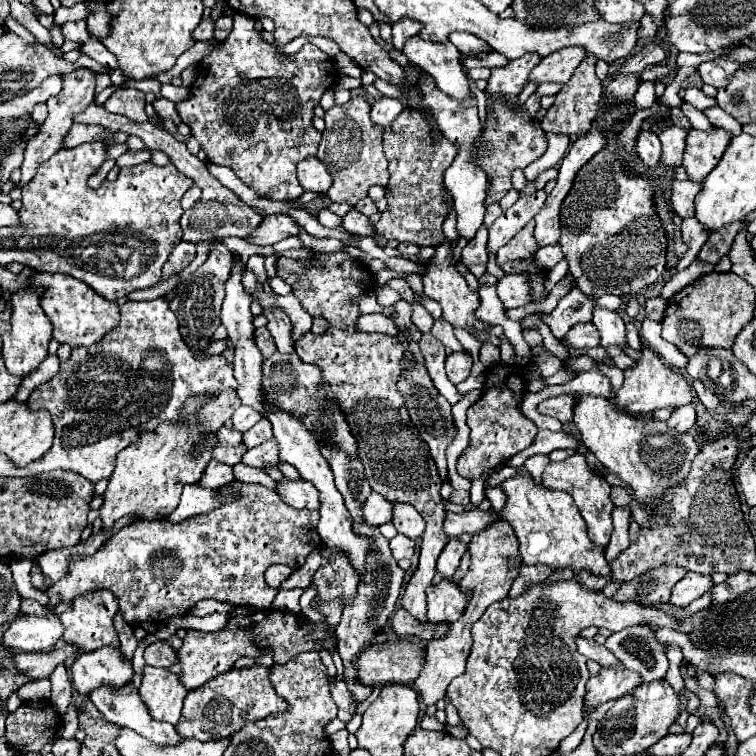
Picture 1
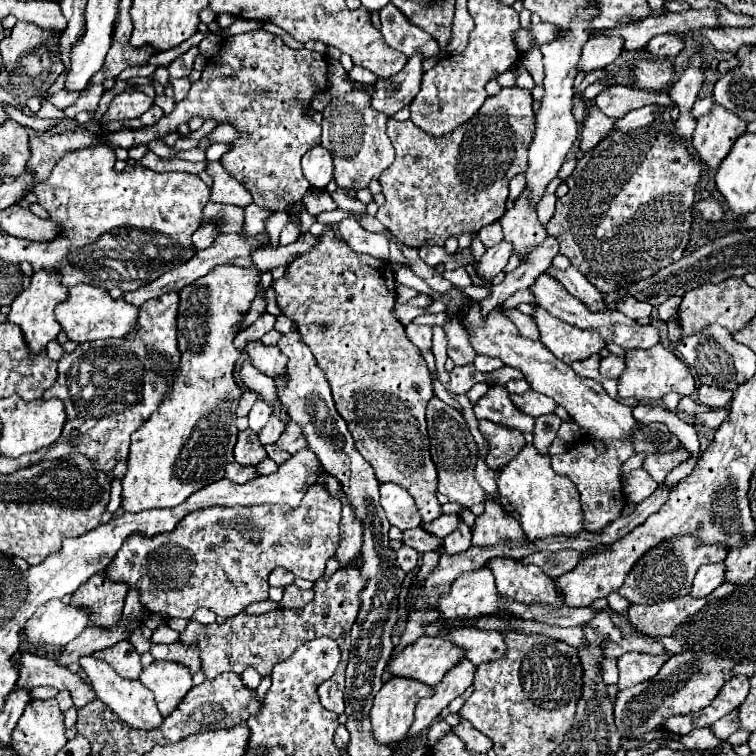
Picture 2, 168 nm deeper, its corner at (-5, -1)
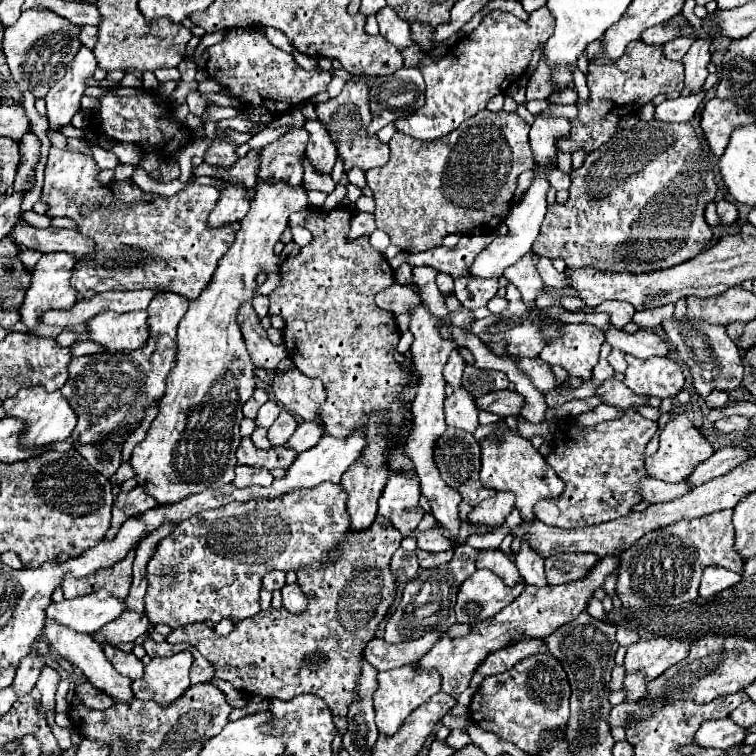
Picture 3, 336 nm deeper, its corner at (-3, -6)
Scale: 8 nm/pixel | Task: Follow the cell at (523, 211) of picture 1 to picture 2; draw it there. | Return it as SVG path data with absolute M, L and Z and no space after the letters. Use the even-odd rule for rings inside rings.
M502 239L494 247L486 249L486 253L482 255L480 267L478 267L478 275L484 281L490 281L494 275L498 275L506 267L510 255L512 255L512 245L508 245L508 241Z

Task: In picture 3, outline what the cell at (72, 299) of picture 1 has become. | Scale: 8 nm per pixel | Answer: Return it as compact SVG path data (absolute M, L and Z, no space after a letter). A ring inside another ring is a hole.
M100 312L88 322L88 334L94 342L116 350L138 350L148 340L148 314L146 312Z

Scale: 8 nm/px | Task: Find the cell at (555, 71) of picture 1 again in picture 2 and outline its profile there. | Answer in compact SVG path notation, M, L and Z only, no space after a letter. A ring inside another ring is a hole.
M594 35L586 41L582 55L580 55L580 69L578 71L592 71L598 67L610 65L622 53L622 39L620 37L602 37Z

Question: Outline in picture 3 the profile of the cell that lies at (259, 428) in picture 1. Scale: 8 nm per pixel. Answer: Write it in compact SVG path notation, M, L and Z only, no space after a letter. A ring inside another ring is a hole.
M280 412L276 422L268 428L268 440L270 440L270 444L272 446L286 444L296 428L298 428L298 420L290 412Z

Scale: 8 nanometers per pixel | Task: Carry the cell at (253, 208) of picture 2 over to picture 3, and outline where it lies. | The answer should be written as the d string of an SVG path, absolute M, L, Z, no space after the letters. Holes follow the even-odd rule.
M256 182L254 198L248 214L240 222L241 227L236 234L234 244L218 262L218 270L210 282L198 296L198 300L190 302L186 316L178 326L178 360L166 380L166 394L160 400L158 416L152 422L144 442L140 442L130 458L130 464L136 472L138 486L146 490L146 494L154 496L160 504L180 502L190 494L198 494L208 488L218 488L230 484L234 480L236 468L236 450L240 442L240 422L244 418L242 406L252 396L254 382L254 364L246 352L240 326L236 322L236 314L240 304L254 300L256 274L260 270L278 272L280 258L274 254L274 244L280 240L282 232L288 228L290 212L298 212L308 206L308 196L304 186L290 186L288 182Z

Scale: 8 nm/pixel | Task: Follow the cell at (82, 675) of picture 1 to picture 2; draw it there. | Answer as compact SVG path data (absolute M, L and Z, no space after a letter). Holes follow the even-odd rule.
M120 641L108 649L96 651L94 657L112 665L112 669L124 679L138 679L142 673L140 655L130 641Z

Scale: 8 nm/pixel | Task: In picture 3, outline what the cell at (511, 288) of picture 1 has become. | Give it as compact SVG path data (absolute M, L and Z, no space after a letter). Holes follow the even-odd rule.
M614 326L606 332L606 342L612 348L618 348L626 354L632 354L636 358L650 358L650 356L668 356L670 344L666 344L658 334L638 330L636 334L626 334L624 330L616 330Z

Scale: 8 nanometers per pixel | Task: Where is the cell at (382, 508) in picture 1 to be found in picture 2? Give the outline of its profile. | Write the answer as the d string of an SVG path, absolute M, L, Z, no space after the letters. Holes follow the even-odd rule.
M382 483L380 485L380 505L390 525L396 525L402 531L420 525L420 515L416 513L414 499L408 493L404 493L402 487L394 483Z

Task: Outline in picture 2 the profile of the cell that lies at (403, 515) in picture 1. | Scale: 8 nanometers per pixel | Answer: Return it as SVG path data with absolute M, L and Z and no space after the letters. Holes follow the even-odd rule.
M422 527L416 529L406 529L402 543L416 549L418 553L426 553L426 551L436 551L442 547L442 539L440 537L432 537L428 531L424 531Z

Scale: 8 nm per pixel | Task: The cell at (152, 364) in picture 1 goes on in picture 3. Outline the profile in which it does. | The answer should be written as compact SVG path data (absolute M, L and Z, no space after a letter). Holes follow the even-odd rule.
M161 292L148 306L150 338L144 348L132 352L124 350L80 356L70 362L70 378L62 386L62 394L78 414L78 426L72 434L76 438L76 446L96 444L112 434L118 434L120 426L130 426L132 430L138 428L144 416L144 408L164 396L166 376L175 365L178 324L188 306L187 298Z

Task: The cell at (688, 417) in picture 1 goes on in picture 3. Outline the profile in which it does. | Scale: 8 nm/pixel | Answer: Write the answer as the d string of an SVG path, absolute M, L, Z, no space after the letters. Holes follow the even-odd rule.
M730 416L714 424L714 428L720 432L746 432L750 430L750 426L752 426L752 420L748 416Z

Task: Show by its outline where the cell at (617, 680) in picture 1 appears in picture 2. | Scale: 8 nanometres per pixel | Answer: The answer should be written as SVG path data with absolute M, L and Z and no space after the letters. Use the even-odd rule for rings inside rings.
M624 653L622 657L618 657L618 689L628 689L638 683L650 681L670 657L670 653L666 653L664 657L656 657L650 653Z

